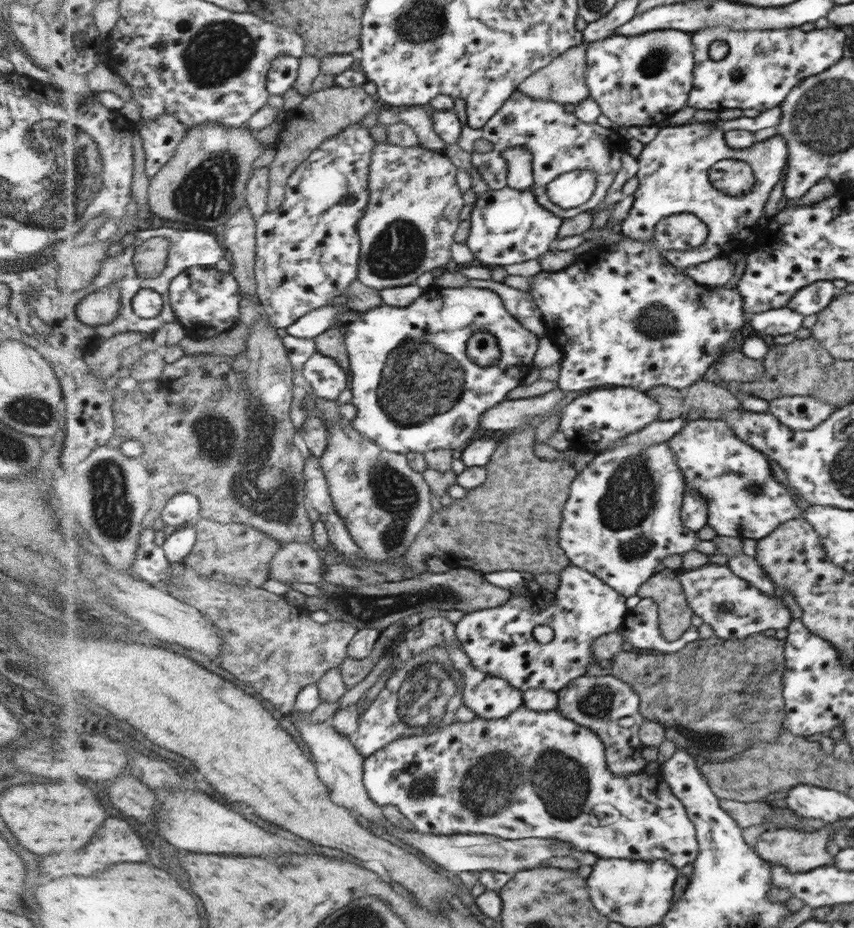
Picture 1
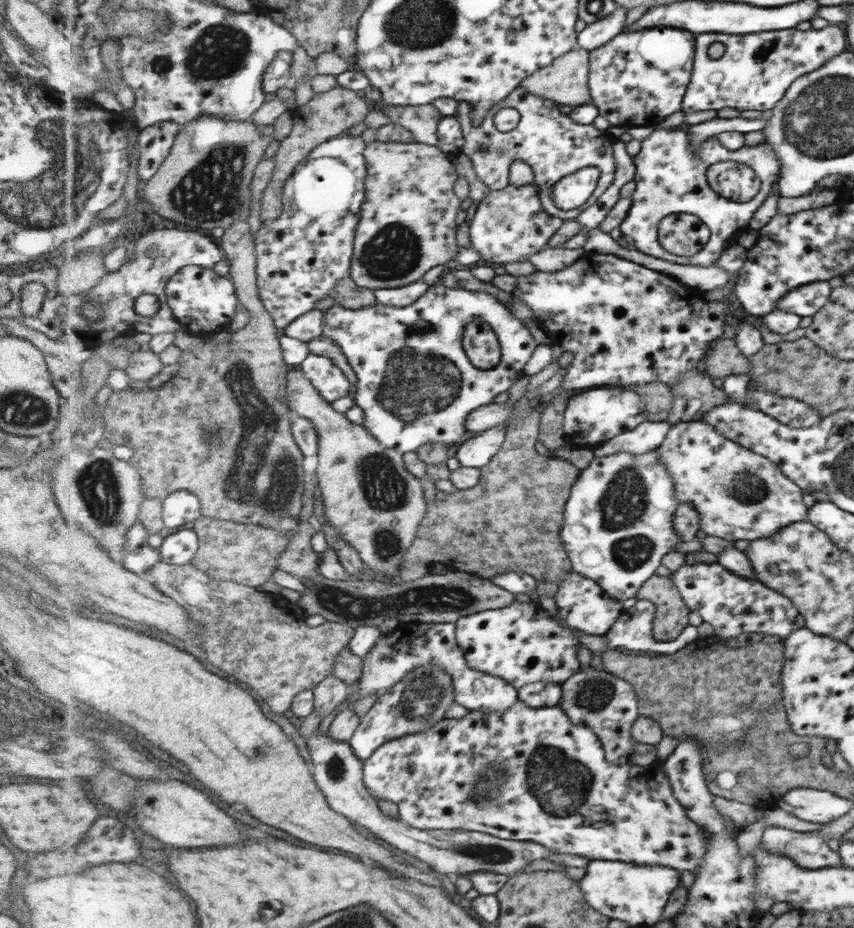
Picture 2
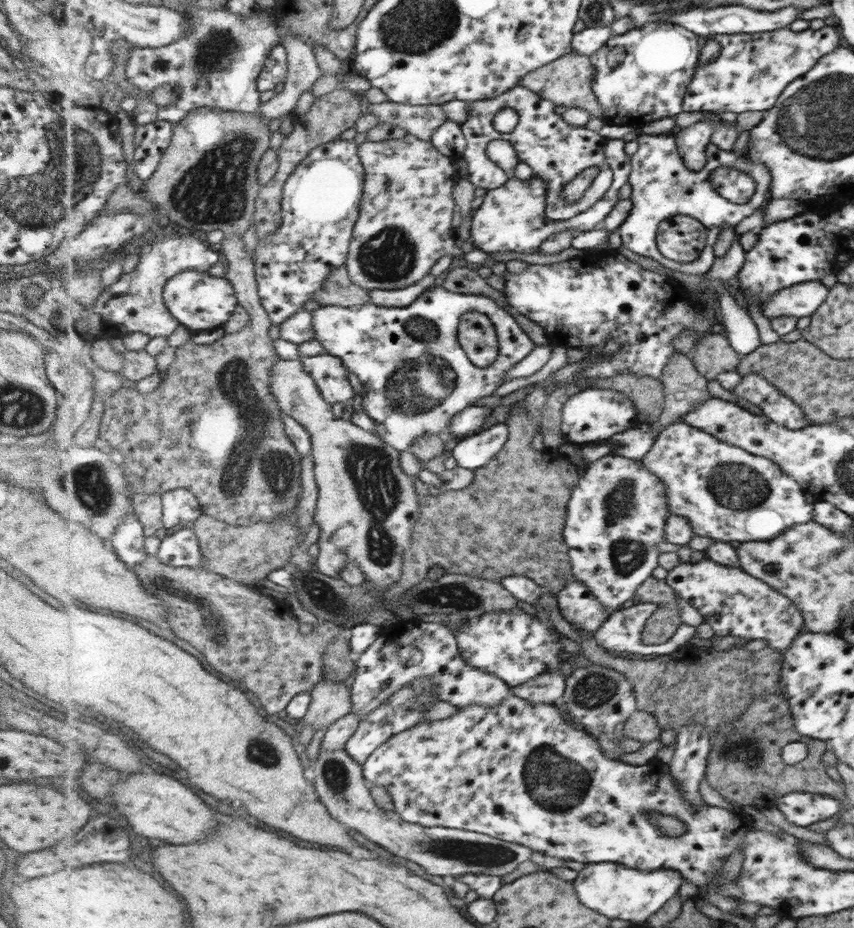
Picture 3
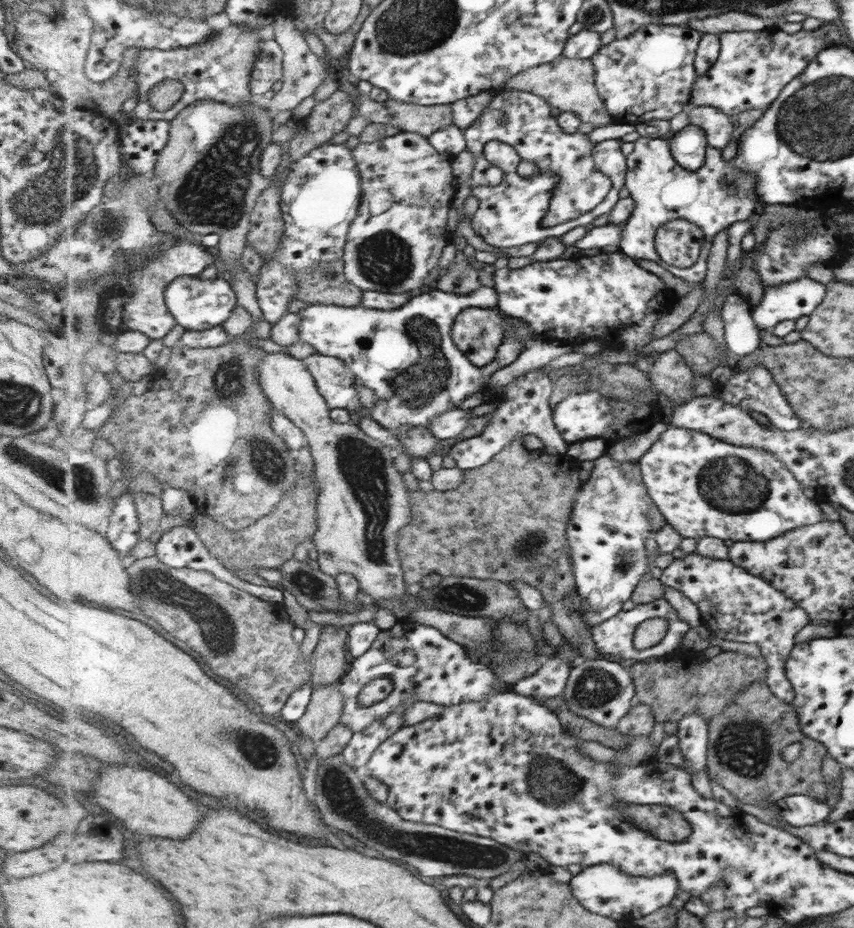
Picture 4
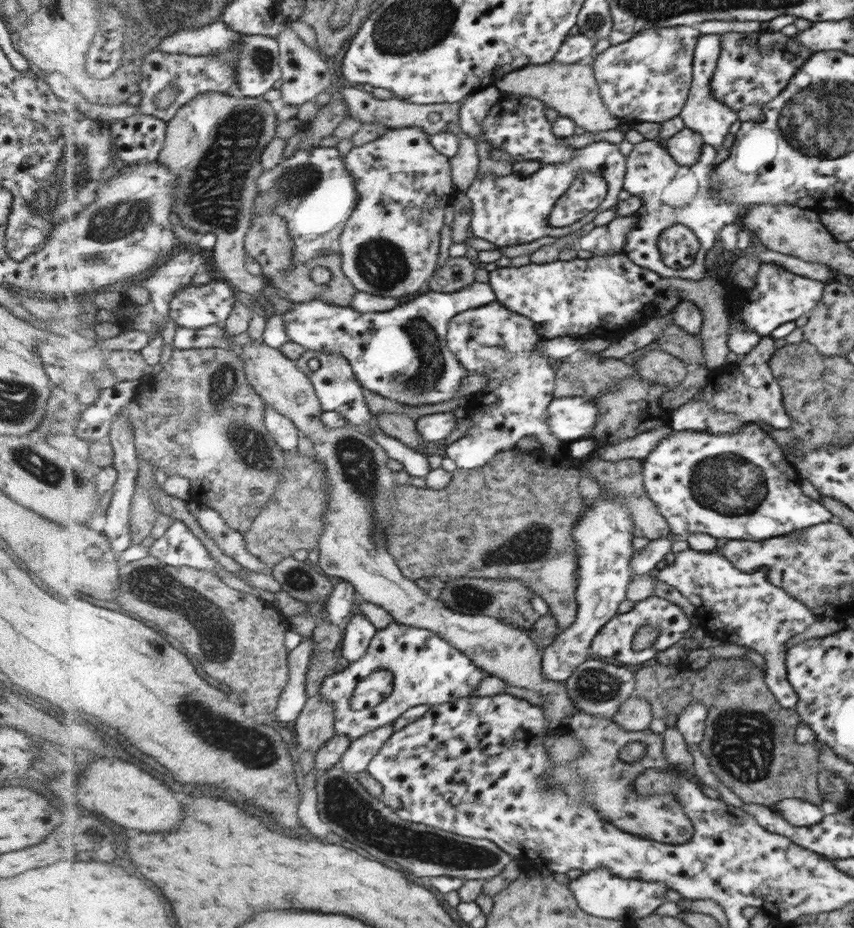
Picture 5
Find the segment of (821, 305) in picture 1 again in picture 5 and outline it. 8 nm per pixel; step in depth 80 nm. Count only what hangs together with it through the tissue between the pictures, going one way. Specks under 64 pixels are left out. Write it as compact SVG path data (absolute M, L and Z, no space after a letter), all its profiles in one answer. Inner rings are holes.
M759 263L751 288L744 289L731 282L727 282L726 287L726 306L736 306L742 328L761 337L770 335L780 324L794 321L803 312L812 310L824 292L821 282L795 275L775 263Z

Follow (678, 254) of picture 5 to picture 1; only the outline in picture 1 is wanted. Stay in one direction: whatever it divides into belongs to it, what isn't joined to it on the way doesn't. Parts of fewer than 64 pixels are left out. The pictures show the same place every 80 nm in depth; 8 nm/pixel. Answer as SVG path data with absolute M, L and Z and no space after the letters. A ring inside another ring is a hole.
M683 213L673 215L667 219L660 220L656 226L656 234L652 240L641 242L634 238L624 236L623 240L617 244L609 244L603 247L592 247L589 252L577 258L577 261L559 272L541 271L534 276L532 280L532 290L529 293L532 295L536 306L540 309L545 324L545 335L554 343L557 343L565 354L565 359L561 362L559 371L558 386L563 391L569 392L571 395L577 395L584 392L590 392L598 388L607 387L632 387L643 392L648 392L651 388L657 386L665 386L669 388L685 390L691 387L693 383L701 380L705 376L705 372L709 372L711 366L715 366L716 362L724 355L725 348L729 344L729 338L733 336L735 330L739 330L743 326L743 310L741 310L740 293L735 289L727 289L723 287L697 284L688 274L682 272L676 265L668 262L663 253L672 251L683 252L699 249L702 244L707 242L709 238L708 224L694 214Z

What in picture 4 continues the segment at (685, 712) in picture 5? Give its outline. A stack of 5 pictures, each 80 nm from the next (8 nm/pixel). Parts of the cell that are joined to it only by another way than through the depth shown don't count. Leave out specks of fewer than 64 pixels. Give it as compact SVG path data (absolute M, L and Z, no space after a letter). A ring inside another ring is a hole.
M694 712L684 717L678 725L677 737L686 764L679 766L692 776L693 773L707 769L709 721L704 713Z

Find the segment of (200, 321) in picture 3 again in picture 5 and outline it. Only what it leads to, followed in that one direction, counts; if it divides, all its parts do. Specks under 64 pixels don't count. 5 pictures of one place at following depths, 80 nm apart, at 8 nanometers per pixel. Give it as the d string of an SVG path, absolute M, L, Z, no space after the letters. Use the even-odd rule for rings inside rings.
M214 276L204 285L183 286L171 301L170 316L177 325L192 329L223 325L237 301L237 290Z

